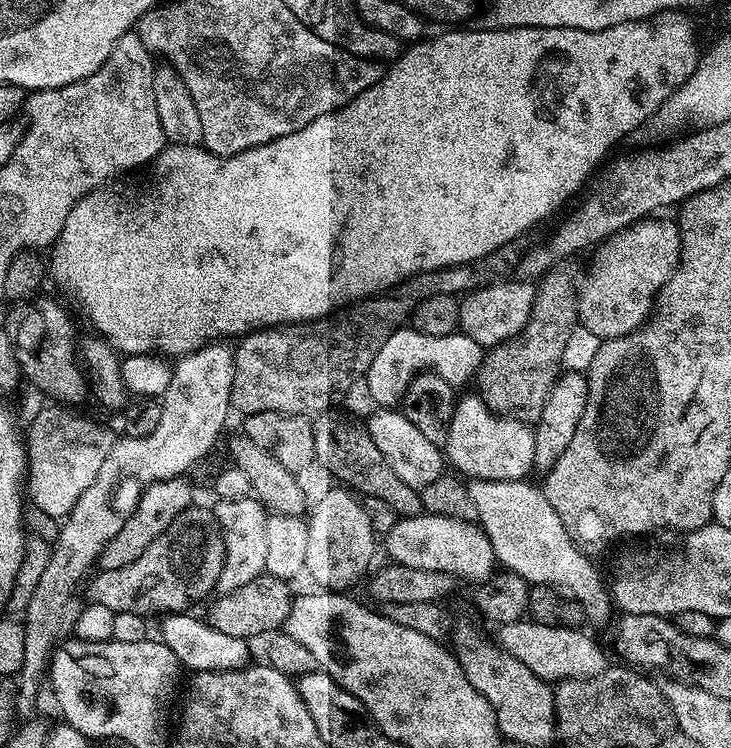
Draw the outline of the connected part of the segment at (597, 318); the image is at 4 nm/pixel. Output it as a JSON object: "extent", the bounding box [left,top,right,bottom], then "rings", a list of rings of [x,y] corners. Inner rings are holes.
{"extent":[576,218,680,341],"rings":[[[645,218],[638,220],[631,224],[629,228],[621,228],[620,231],[615,232],[613,236],[608,237],[595,249],[597,251],[592,256],[592,269],[584,276],[584,281],[581,279],[578,284],[578,291],[576,294],[576,311],[578,313],[579,323],[586,330],[590,330],[593,334],[598,334],[600,341],[613,340],[619,336],[625,336],[633,332],[635,328],[641,328],[644,321],[649,319],[654,312],[654,301],[659,297],[661,288],[664,287],[665,282],[672,277],[672,271],[680,267],[680,230],[675,219],[672,220],[656,220],[660,218]]]}

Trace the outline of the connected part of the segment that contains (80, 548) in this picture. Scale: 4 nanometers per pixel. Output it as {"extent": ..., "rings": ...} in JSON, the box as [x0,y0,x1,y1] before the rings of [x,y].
{"extent":[14,342,233,717],"rings":[[[224,342],[205,344],[175,361],[170,385],[160,397],[161,421],[154,432],[140,438],[125,435],[117,437],[94,482],[83,491],[82,497],[78,498],[78,502],[69,510],[67,516],[63,517],[61,524],[64,525],[56,536],[56,542],[54,540],[51,545],[46,570],[31,595],[29,605],[22,611],[22,666],[18,673],[20,685],[17,683],[14,688],[17,717],[31,717],[28,715],[36,708],[40,679],[43,676],[45,679],[49,671],[51,654],[58,642],[59,619],[66,602],[77,595],[76,587],[79,586],[80,579],[82,584],[85,577],[93,571],[110,538],[114,538],[114,534],[118,534],[121,529],[124,516],[117,514],[110,505],[116,484],[122,478],[132,478],[142,482],[141,484],[149,484],[181,477],[213,448],[232,408],[233,349],[226,345]]]}

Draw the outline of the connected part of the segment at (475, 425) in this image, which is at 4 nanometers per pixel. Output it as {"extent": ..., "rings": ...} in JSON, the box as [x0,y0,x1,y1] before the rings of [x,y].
{"extent":[442,394,534,480],"rings":[[[478,394],[461,395],[456,401],[456,409],[450,418],[450,430],[442,451],[447,463],[452,464],[457,473],[475,480],[523,480],[533,471],[534,431],[525,421],[515,420],[510,416],[499,416],[486,406],[484,399]]]}

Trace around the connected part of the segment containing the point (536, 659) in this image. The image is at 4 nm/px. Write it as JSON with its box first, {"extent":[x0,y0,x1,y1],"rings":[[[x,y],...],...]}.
{"extent":[498,618,610,682],"rings":[[[525,618],[509,624],[499,625],[498,643],[505,648],[522,666],[530,666],[538,678],[549,682],[561,680],[577,680],[588,678],[594,674],[602,674],[610,666],[606,653],[600,649],[600,644],[592,636],[587,636],[580,628],[559,628],[539,624],[537,620]]]}

